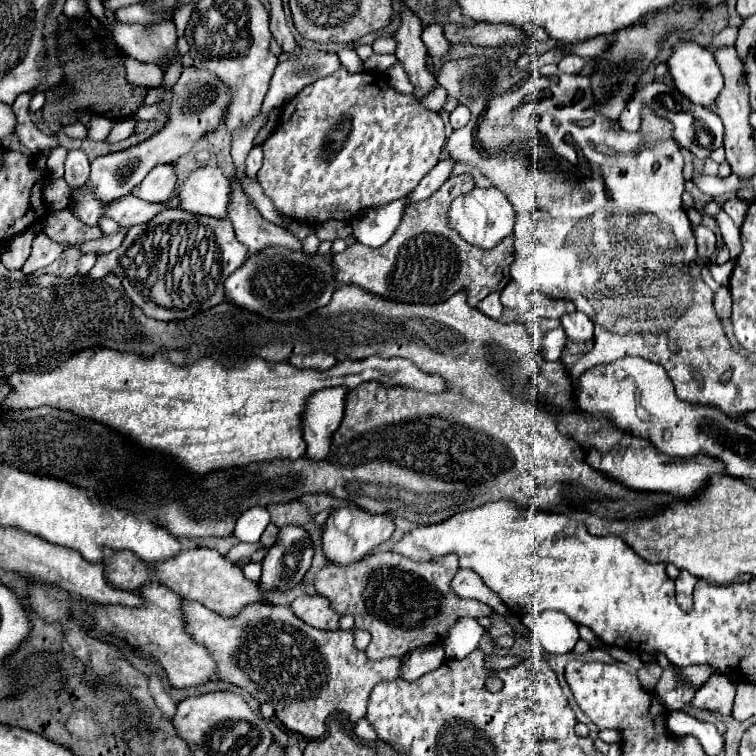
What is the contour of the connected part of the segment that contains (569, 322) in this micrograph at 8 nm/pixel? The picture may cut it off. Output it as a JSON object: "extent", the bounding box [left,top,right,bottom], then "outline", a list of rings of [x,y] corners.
{"extent":[561,310,593,340],"outline":[[[575,310],[567,316],[561,318],[561,326],[565,330],[565,334],[571,338],[571,340],[591,340],[593,338],[593,322],[587,314]]]}

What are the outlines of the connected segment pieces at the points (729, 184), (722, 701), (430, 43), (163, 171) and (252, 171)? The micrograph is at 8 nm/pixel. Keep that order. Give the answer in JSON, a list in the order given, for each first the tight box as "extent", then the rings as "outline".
[{"extent":[691,174,739,196],"outline":[[[693,174],[691,180],[695,182],[695,186],[709,196],[719,196],[719,194],[727,194],[727,192],[737,192],[739,190],[739,178],[735,174],[721,178],[721,176],[707,176],[707,174]]]},{"extent":[691,672,735,716],"outline":[[[713,672],[707,684],[703,684],[695,692],[691,706],[729,716],[733,710],[733,698],[735,698],[735,682],[727,680],[727,676],[723,676],[721,672]]]},{"extent":[422,24,450,57],"outline":[[[431,24],[422,33],[422,40],[428,53],[433,57],[444,57],[450,50],[450,43],[445,38],[441,24]]]},{"extent":[135,164,177,204],"outline":[[[159,164],[147,174],[147,178],[135,188],[135,196],[147,202],[165,204],[171,198],[171,192],[177,188],[177,172],[173,164]]]},{"extent":[247,146,263,180],"outline":[[[255,146],[247,156],[247,176],[251,180],[257,180],[257,172],[261,168],[261,164],[263,164],[263,150],[261,150],[261,146]]]}]

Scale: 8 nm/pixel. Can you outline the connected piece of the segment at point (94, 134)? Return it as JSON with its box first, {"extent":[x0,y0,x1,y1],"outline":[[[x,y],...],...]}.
{"extent":[87,116,111,140],"outline":[[[93,116],[87,126],[87,140],[105,140],[111,130],[111,122],[105,116]]]}

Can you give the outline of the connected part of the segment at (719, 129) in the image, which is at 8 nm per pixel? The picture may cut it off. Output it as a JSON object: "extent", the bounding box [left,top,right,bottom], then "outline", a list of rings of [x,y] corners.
{"extent":[621,82,723,158],"outline":[[[659,82],[641,86],[635,92],[633,100],[629,102],[629,106],[621,114],[623,130],[627,130],[627,132],[639,132],[639,128],[641,128],[641,114],[643,114],[645,108],[649,108],[659,118],[669,120],[673,124],[671,140],[679,148],[685,148],[685,150],[693,152],[697,158],[707,158],[709,152],[713,152],[713,150],[717,150],[717,148],[723,146],[723,124],[721,124],[719,116],[715,116],[711,110],[707,110],[707,108],[703,108],[699,104],[689,102],[689,98],[685,98],[675,86],[667,86],[667,84],[659,84]]]}

